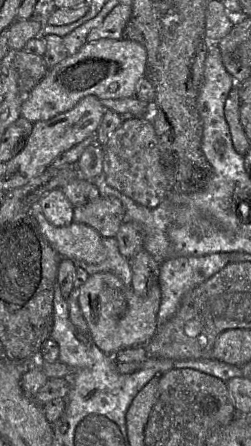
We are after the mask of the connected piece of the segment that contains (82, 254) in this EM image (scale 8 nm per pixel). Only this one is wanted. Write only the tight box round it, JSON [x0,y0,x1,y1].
[30,205,107,265]

